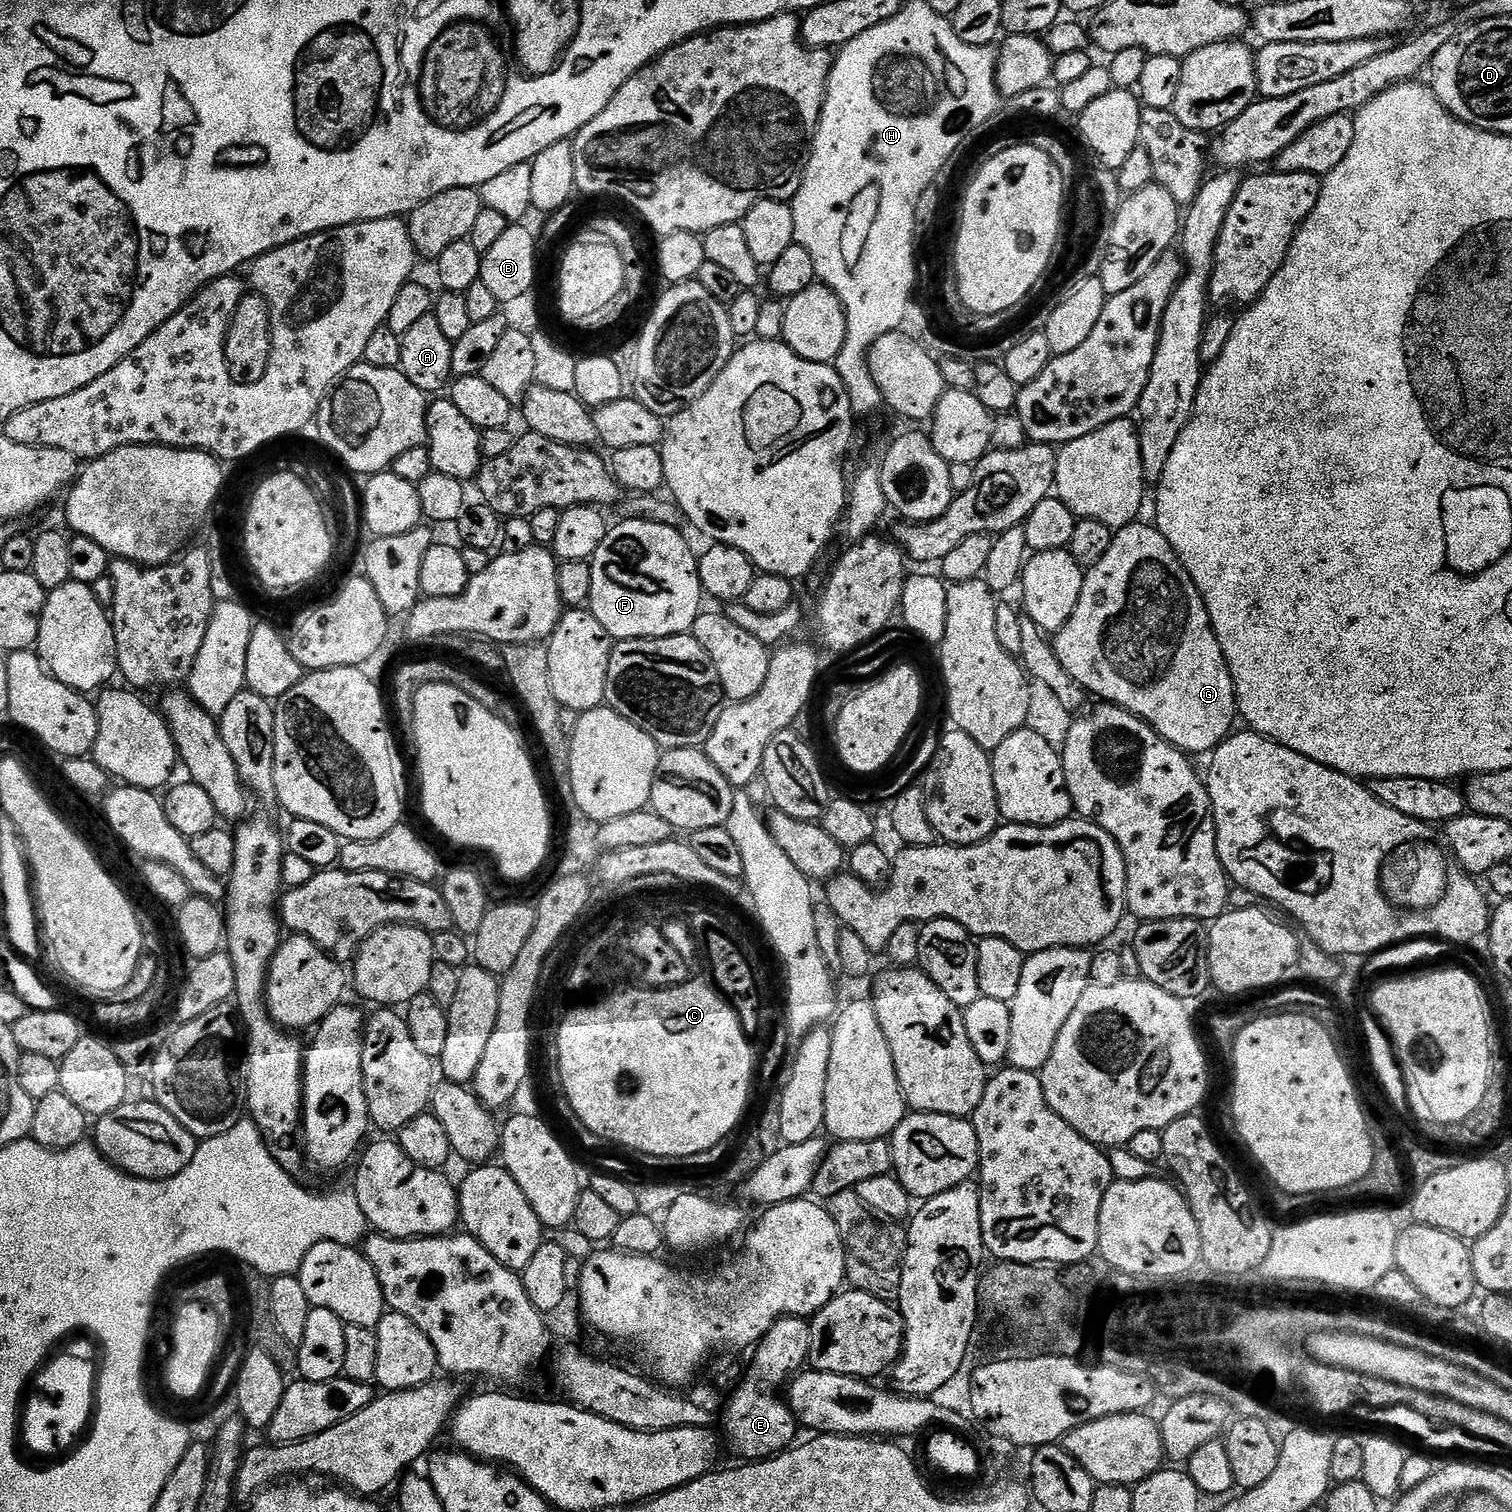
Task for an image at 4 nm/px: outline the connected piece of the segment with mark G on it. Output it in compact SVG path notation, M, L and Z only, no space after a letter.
M1133 522L1125 526L1125 528L1119 529L1113 535L1110 550L1106 550L1102 562L1098 562L1098 566L1085 571L1084 585L1082 586L1082 594L1078 598L1078 606L1074 610L1074 614L1070 614L1066 626L1062 626L1054 636L1054 647L1058 662L1065 668L1066 673L1070 674L1088 694L1093 697L1094 695L1101 696L1099 698L1101 701L1117 704L1119 708L1124 708L1127 712L1141 716L1163 740L1170 742L1181 752L1185 754L1205 752L1205 754L1208 754L1215 750L1223 740L1228 739L1233 731L1232 723L1238 720L1236 687L1232 681L1230 670L1226 666L1222 646L1212 629L1210 614L1206 610L1204 599L1200 597L1200 592L1194 586L1190 574L1186 574L1182 562L1176 557L1176 551L1170 546L1170 542L1166 542L1164 535L1151 523L1140 523Z

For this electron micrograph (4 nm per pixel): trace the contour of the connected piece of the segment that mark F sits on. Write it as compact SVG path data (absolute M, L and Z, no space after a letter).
M645 520L616 522L609 527L606 538L602 538L602 546L598 546L590 561L592 577L588 604L594 618L598 618L602 626L606 626L613 641L653 640L691 633L694 622L702 611L700 603L706 600L706 593L700 585L697 553L692 553L692 548L682 533L680 528Z

